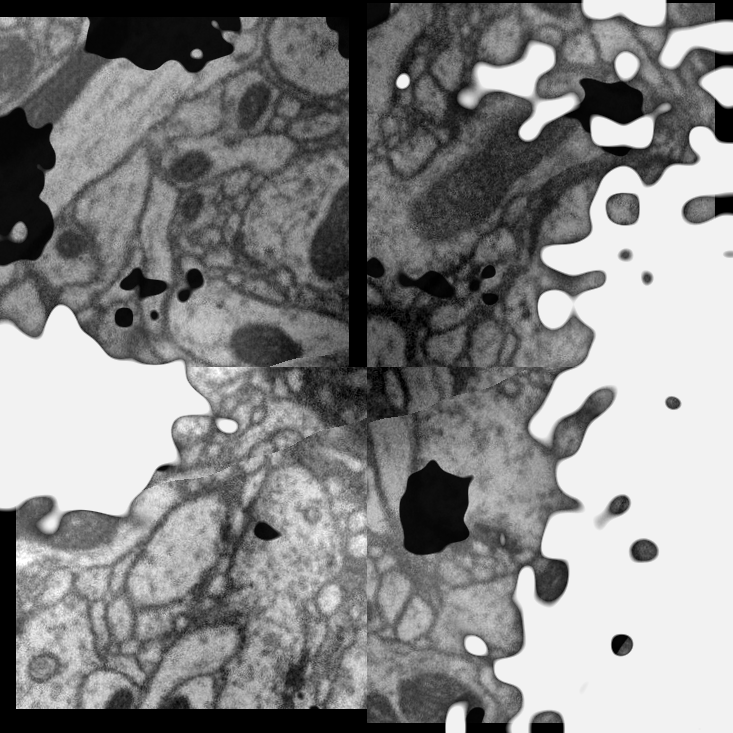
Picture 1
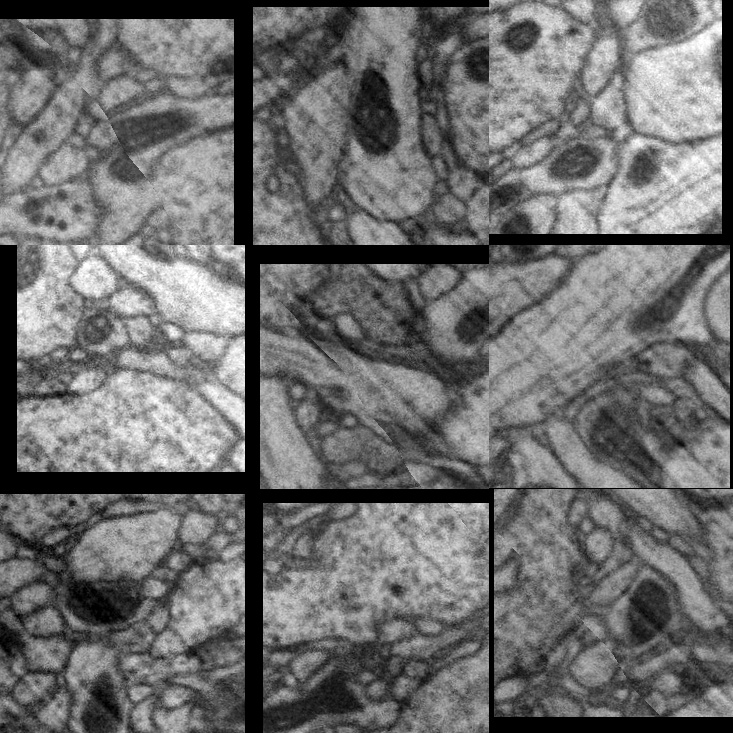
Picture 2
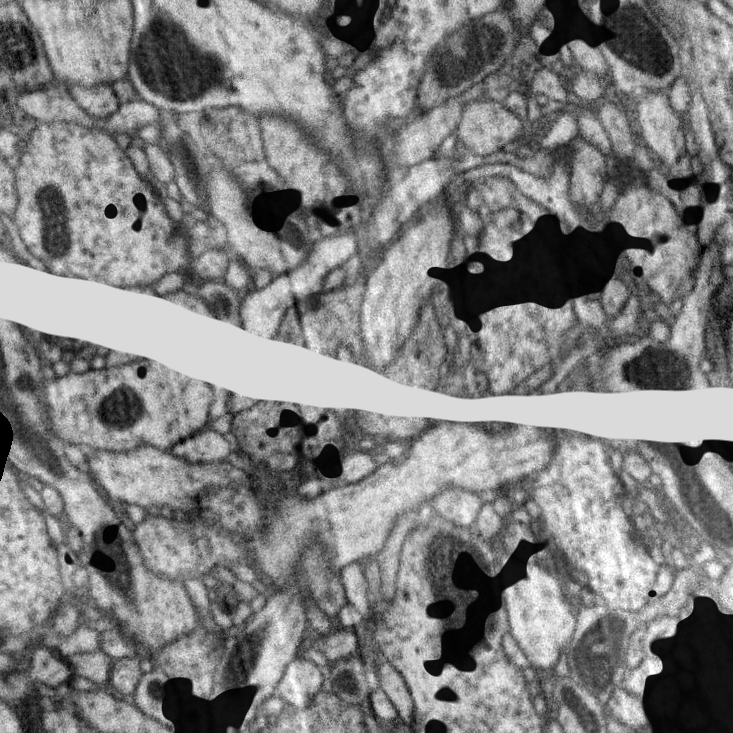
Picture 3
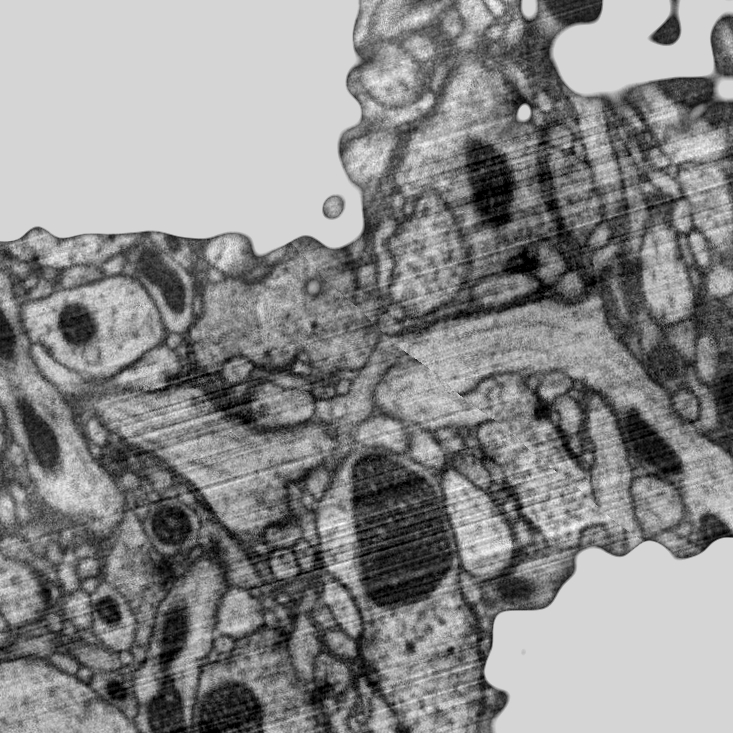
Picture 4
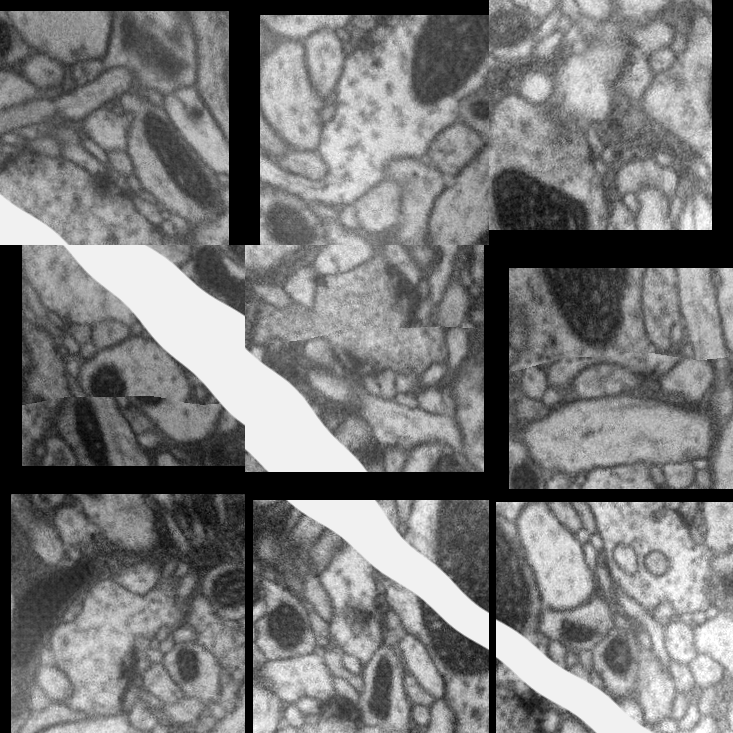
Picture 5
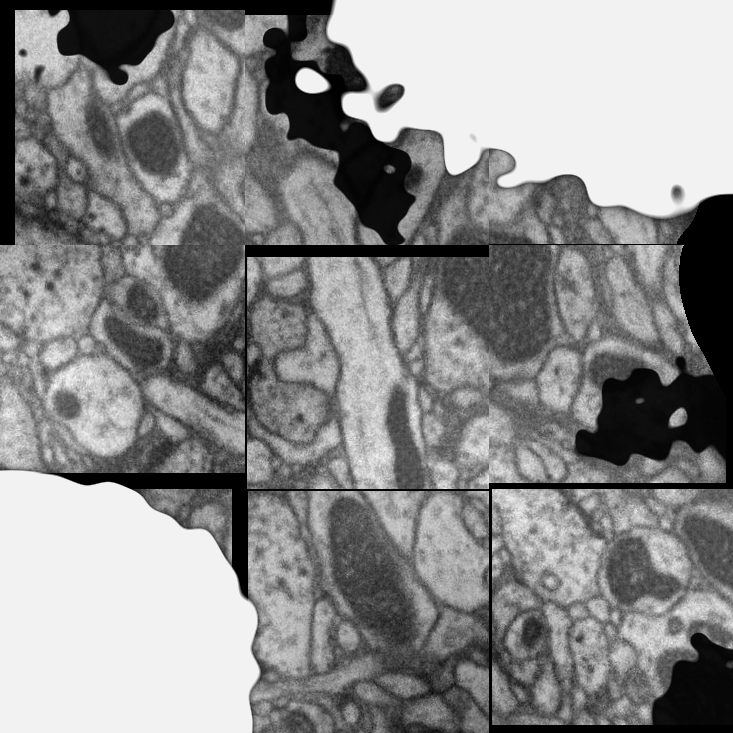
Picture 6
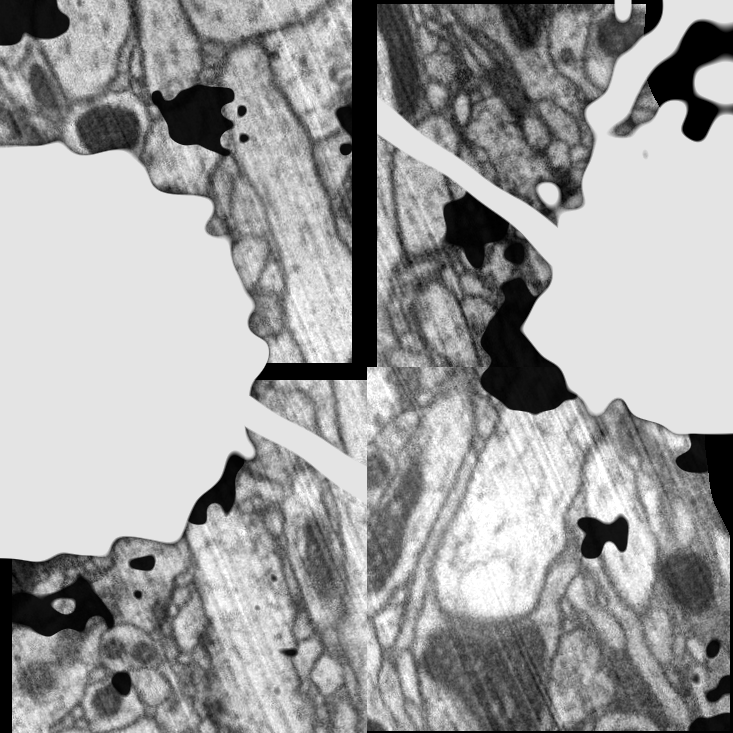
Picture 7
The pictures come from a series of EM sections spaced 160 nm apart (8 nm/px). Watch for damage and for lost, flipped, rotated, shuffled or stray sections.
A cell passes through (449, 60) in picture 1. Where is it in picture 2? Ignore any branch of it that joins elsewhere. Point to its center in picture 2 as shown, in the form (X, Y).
(564, 712)

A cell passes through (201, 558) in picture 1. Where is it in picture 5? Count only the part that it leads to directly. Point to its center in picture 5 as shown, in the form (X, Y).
(557, 559)

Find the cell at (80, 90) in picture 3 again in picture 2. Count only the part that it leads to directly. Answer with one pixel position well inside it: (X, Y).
(607, 111)

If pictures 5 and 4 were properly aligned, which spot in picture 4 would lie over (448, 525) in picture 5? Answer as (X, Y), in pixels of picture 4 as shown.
(355, 482)

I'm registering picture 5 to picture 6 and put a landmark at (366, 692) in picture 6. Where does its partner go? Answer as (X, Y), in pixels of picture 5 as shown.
(436, 696)

